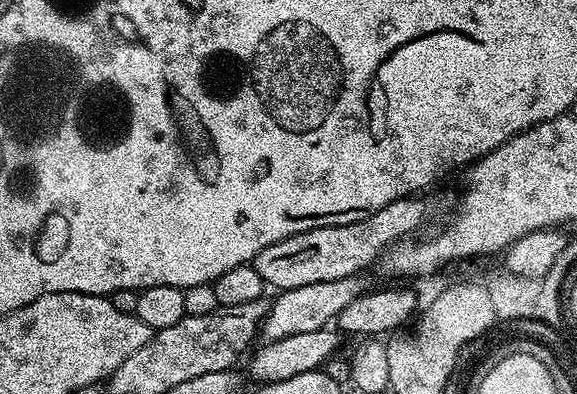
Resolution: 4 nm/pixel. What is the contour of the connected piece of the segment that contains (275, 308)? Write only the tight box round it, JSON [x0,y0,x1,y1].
[260,275,371,342]

